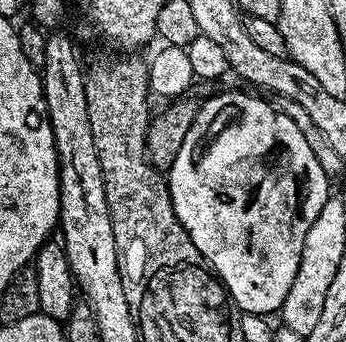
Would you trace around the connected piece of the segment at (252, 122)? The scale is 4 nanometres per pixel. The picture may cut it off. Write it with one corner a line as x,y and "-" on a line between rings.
216,92
200,105
197,116
185,132
185,140
181,140
181,152
177,152
177,160
169,167
166,175
167,187
173,200
173,210
177,212
177,218
189,232
189,240
197,244
197,252
205,256
205,260
211,265
212,270
218,274
227,291
230,292
232,300
243,314
257,314
271,316
271,313
282,311
285,304
285,296
289,296
289,288
293,288
293,280
297,276
297,270
301,264
301,254
305,248
305,238
309,236
309,228
313,228
313,222
317,216
321,216
321,208
325,208
329,197
327,182
329,176
317,164
317,156
313,148
309,148
305,136
301,136
301,128
289,120
289,116
276,110
270,101
263,98
254,98
251,94
222,94

